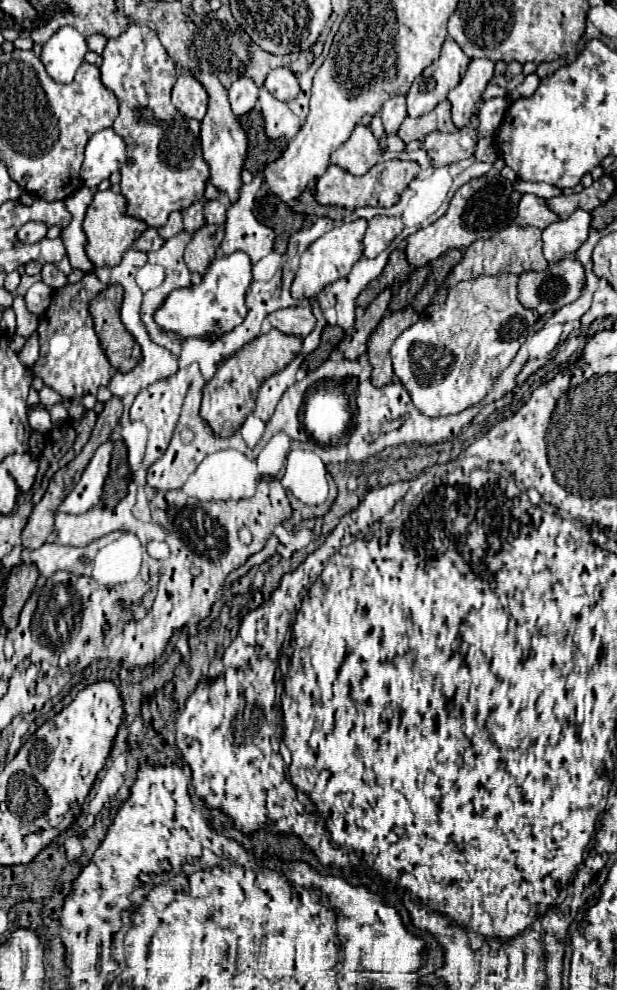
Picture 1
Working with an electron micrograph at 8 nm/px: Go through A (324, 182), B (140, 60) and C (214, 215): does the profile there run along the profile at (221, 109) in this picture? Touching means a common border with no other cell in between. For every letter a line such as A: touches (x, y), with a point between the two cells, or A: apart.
A: apart
B: touches (202, 153)
C: touches (226, 198)

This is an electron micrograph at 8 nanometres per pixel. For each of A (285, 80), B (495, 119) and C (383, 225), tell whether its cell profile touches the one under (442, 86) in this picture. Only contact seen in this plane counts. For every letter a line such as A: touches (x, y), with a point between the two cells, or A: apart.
A: apart
B: apart
C: apart

